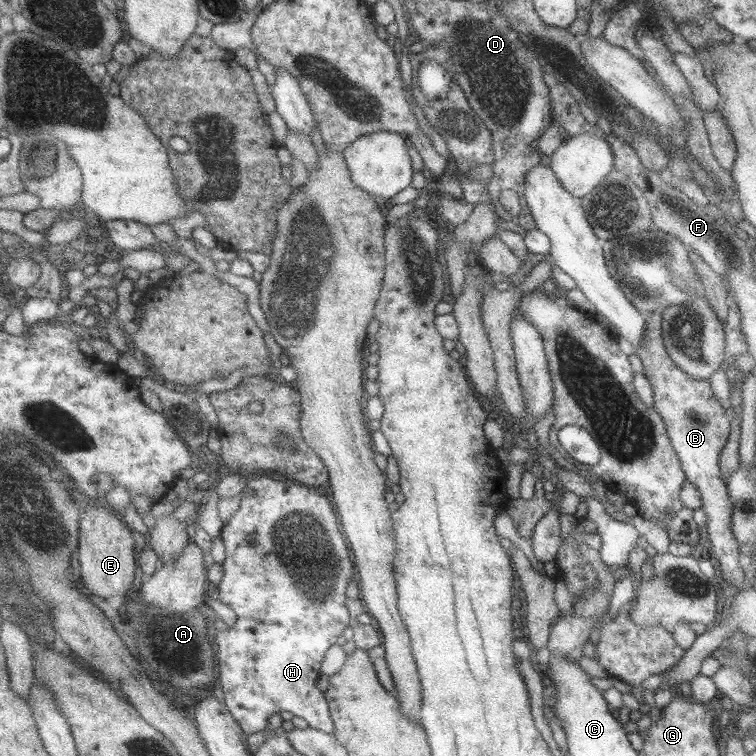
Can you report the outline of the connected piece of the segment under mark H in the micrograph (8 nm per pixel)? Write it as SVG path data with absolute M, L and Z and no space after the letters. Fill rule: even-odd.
M271 475L253 476L249 480L248 487L255 494L242 496L239 510L234 510L234 515L221 531L226 557L221 564L223 566L223 577L217 586L218 594L220 595L221 602L236 613L234 626L229 627L224 632L216 632L216 646L219 647L220 680L224 693L224 702L235 717L235 720L242 725L242 729L248 734L264 732L263 730L269 726L269 718L273 714L283 712L283 710L303 718L311 728L335 734L336 724L330 711L330 701L327 700L326 692L319 690L317 680L321 678L323 661L326 659L327 651L334 644L342 642L345 630L351 627L352 616L346 602L349 597L348 588L350 580L357 578L357 568L352 548L350 547L350 541L347 540L346 533L342 531L342 523L335 501L333 498L321 496L315 488ZM247 538L254 539L255 544L248 544Z

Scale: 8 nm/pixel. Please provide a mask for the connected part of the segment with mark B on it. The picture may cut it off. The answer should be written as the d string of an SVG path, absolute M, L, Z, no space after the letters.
M660 312L651 313L644 318L643 340L635 355L643 365L643 375L652 389L652 408L659 414L665 426L673 450L678 456L681 472L685 481L693 484L699 492L701 509L706 515L706 528L710 542L710 551L723 574L723 579L741 589L744 571L739 567L738 542L730 531L730 514L732 502L727 495L727 484L723 481L718 467L718 456L725 446L731 420L727 410L712 395L710 384L705 379L692 379L681 372L669 360L663 340L661 340Z

